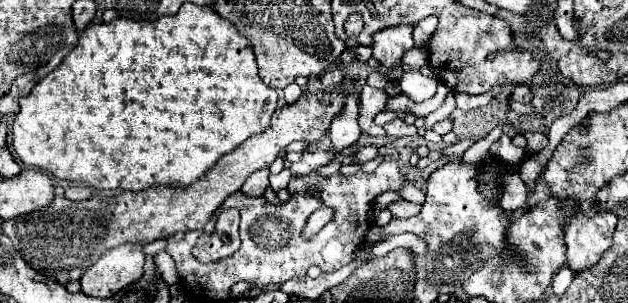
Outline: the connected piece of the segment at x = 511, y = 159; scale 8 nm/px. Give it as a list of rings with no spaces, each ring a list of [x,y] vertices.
[[[505,134],[491,144],[491,154],[497,156],[505,166],[517,166],[523,160],[523,148],[513,146],[511,138]]]

